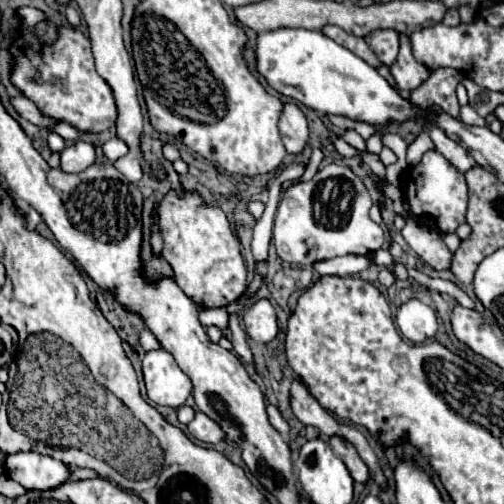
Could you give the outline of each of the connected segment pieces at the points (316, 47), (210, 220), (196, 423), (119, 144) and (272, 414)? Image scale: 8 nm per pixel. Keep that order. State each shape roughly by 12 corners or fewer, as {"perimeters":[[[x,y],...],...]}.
{"perimeters":[[[321,31],[259,33],[259,73],[317,113],[429,119]],[[195,193],[157,207],[163,257],[201,309],[245,293],[229,221]],[[195,413],[187,427],[203,443],[219,443],[223,429],[211,417]],[[121,139],[103,145],[111,163],[125,157],[129,147]],[[267,405],[271,423],[283,437],[289,435],[289,425],[275,405]]]}

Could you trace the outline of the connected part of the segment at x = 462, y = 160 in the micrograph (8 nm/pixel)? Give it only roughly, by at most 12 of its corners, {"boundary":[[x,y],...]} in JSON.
{"boundary":[[433,125],[429,135],[459,173],[477,165],[459,143]]}

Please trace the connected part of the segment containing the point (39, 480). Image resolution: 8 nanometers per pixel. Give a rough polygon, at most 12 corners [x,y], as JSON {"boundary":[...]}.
{"boundary":[[13,453],[5,471],[25,489],[55,489],[69,479],[61,461]]}

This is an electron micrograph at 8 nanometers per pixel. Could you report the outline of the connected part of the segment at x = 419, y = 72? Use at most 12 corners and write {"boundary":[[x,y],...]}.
{"boundary":[[407,33],[389,71],[401,91],[413,91],[431,75],[415,61]]}

